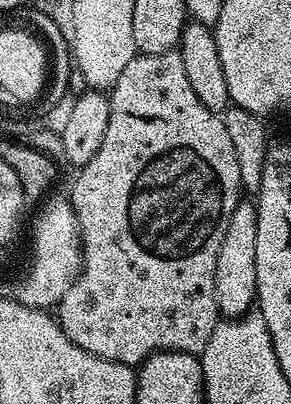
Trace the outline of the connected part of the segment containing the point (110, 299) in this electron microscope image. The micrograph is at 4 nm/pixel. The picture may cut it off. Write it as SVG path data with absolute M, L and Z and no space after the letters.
M175 49L168 53L155 55L135 54L132 61L120 73L120 77L109 88L110 116L108 129L104 132L104 141L96 149L96 157L88 161L77 172L68 191L68 198L74 207L76 221L79 225L79 237L82 245L81 274L56 306L56 318L62 332L73 343L80 345L88 353L101 359L123 363L137 368L155 351L183 351L189 355L201 356L212 329L220 322L220 312L216 305L216 257L220 253L220 241L224 241L224 232L228 230L228 221L243 198L244 188L240 181L240 165L236 162L236 148L232 146L232 137L228 137L226 120L217 111L209 111L200 97L196 97L184 70L184 61L180 61L180 51Z

